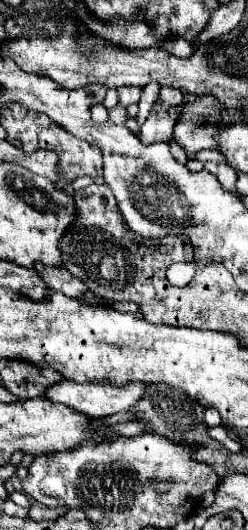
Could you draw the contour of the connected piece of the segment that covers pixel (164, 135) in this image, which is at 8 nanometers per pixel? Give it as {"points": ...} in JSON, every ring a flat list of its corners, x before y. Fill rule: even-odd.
{"points":[[161,87,157,103,151,107,149,117,141,127,139,133,141,143,151,145,159,141,171,141,171,133,181,113,181,105,183,105,183,93,179,89]]}

